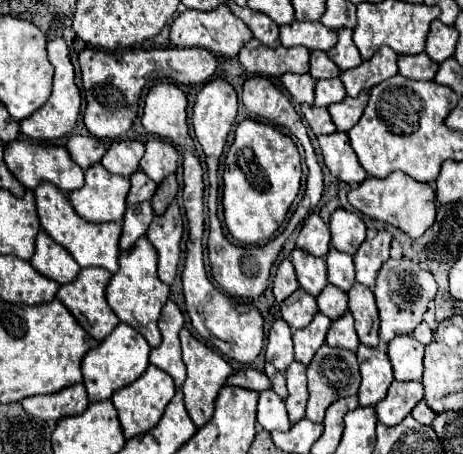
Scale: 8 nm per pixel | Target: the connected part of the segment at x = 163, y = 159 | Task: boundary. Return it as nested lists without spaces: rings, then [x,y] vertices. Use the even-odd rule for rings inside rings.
[[[147,140],[145,142],[145,154],[141,158],[141,170],[153,180],[161,182],[165,176],[173,174],[177,170],[179,154],[177,150],[165,142],[165,140]]]

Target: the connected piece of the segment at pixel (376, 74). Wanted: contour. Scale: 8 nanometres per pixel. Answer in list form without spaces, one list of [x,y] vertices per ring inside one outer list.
[[[381,46],[371,60],[365,60],[357,68],[341,72],[341,82],[349,96],[357,96],[361,90],[371,90],[375,84],[397,74],[397,52],[389,46]]]

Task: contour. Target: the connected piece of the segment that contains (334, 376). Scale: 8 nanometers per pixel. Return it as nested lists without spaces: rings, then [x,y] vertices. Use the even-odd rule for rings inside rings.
[[[323,344],[321,350],[313,356],[311,364],[307,366],[307,378],[309,378],[309,402],[307,402],[307,418],[313,422],[321,422],[325,410],[339,398],[353,396],[359,388],[359,364],[357,354],[351,350],[341,350]]]

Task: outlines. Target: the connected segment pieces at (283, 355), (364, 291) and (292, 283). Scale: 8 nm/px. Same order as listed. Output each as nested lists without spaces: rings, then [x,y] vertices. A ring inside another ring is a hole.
[[[275,320],[275,324],[269,330],[267,336],[267,348],[265,348],[267,362],[271,362],[279,372],[285,372],[287,366],[295,360],[293,358],[293,342],[291,342],[291,328],[285,320]]]
[[[353,284],[349,294],[349,310],[355,318],[355,330],[359,334],[361,344],[379,346],[379,316],[375,306],[375,296],[367,286]]]
[[[285,258],[279,268],[277,274],[273,278],[273,296],[277,302],[283,302],[287,296],[291,296],[295,290],[299,288],[299,282],[295,278],[295,268],[291,264],[289,258]]]

